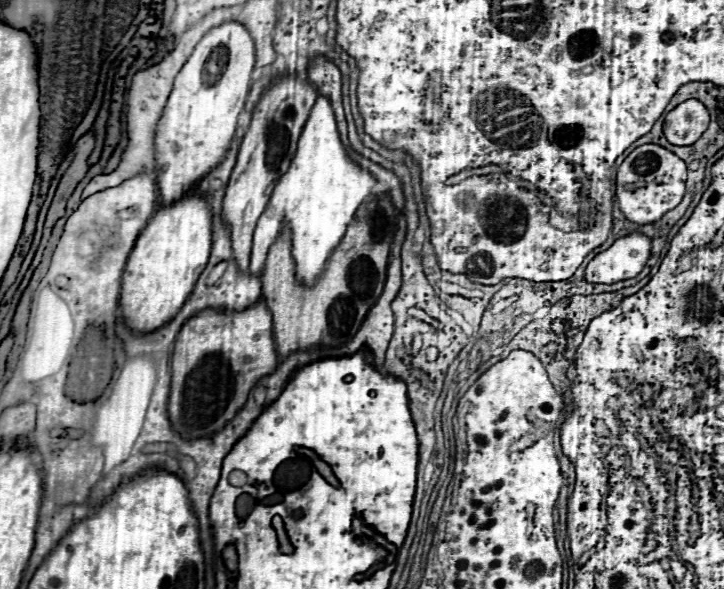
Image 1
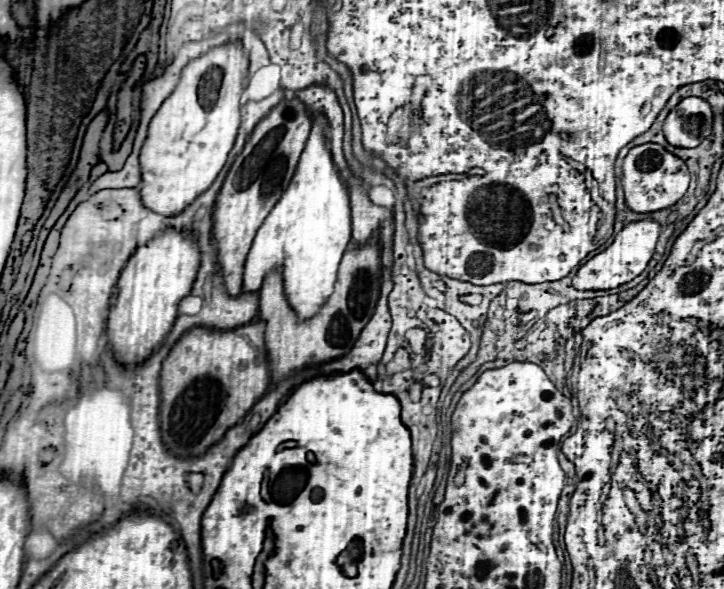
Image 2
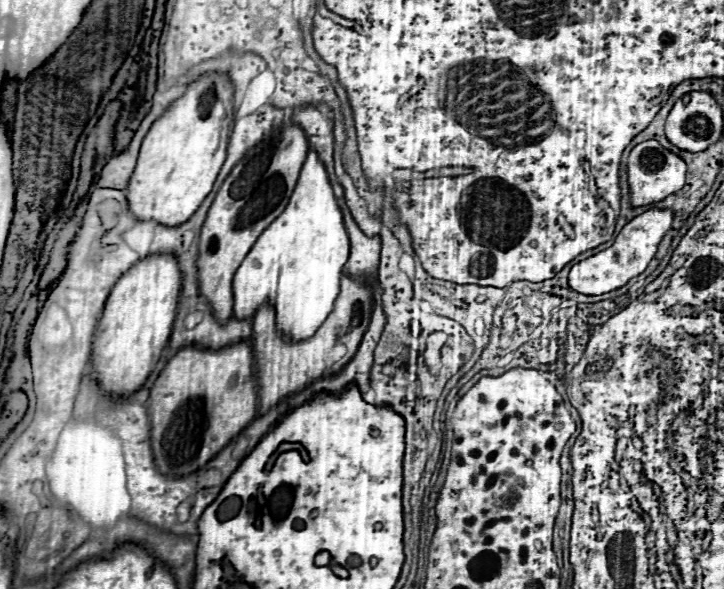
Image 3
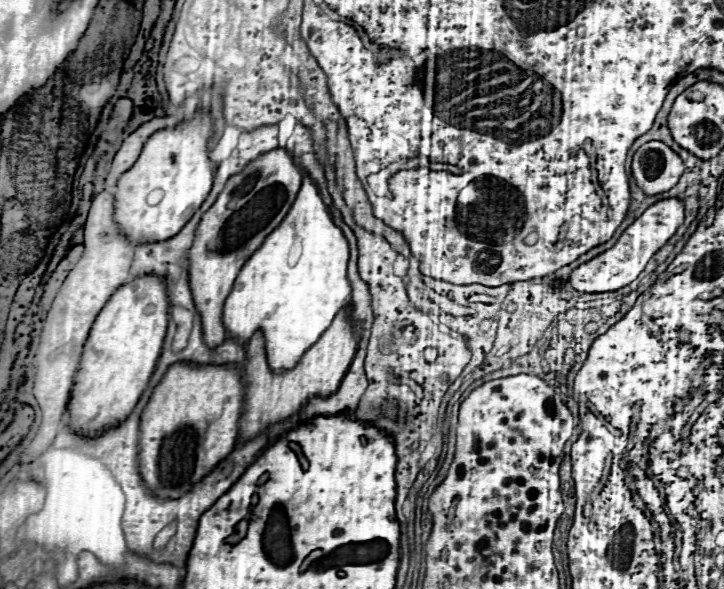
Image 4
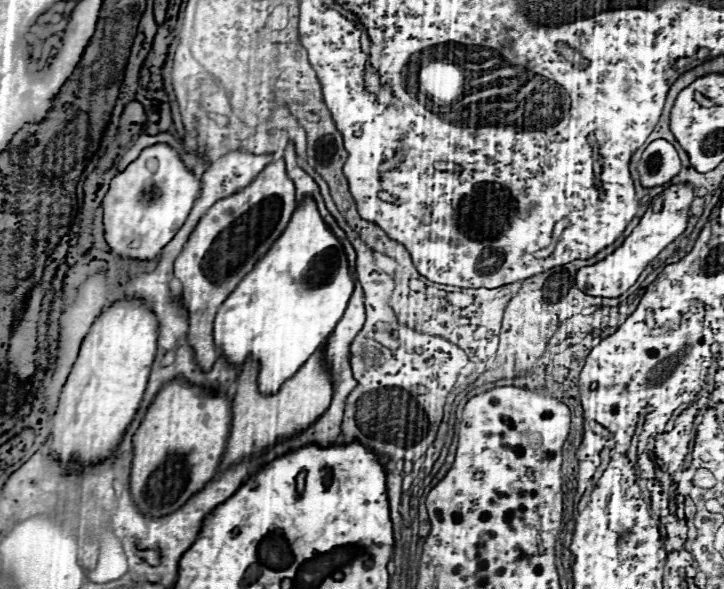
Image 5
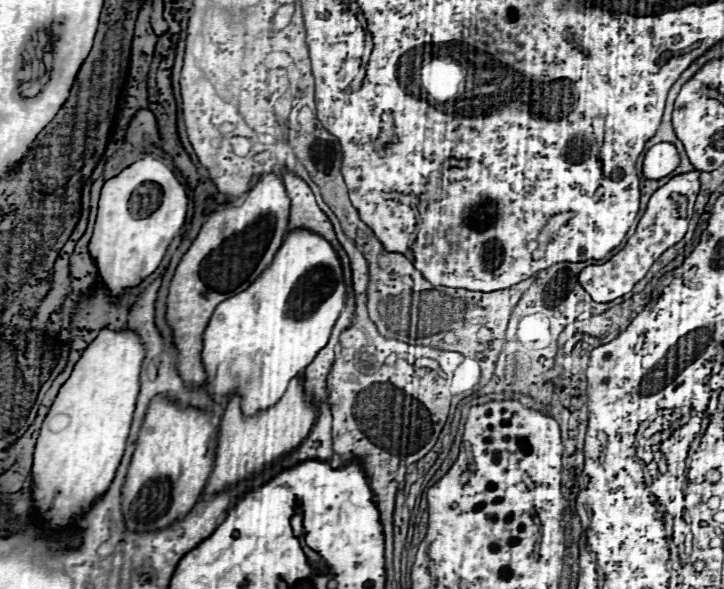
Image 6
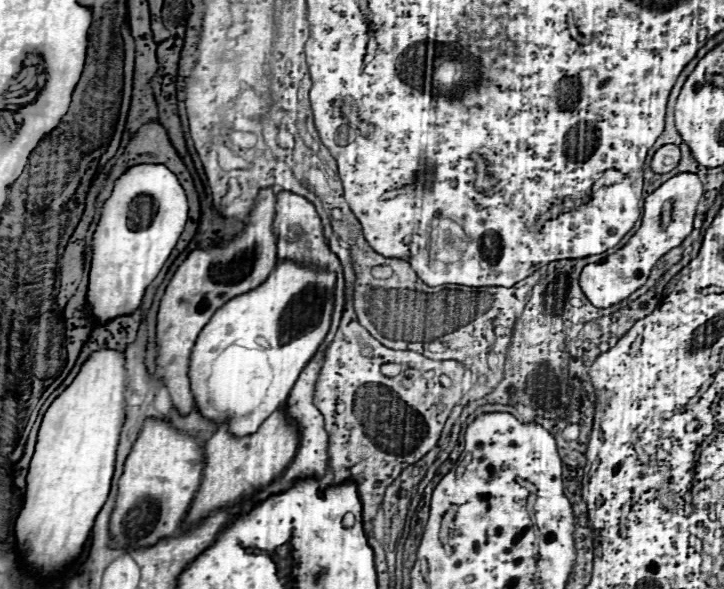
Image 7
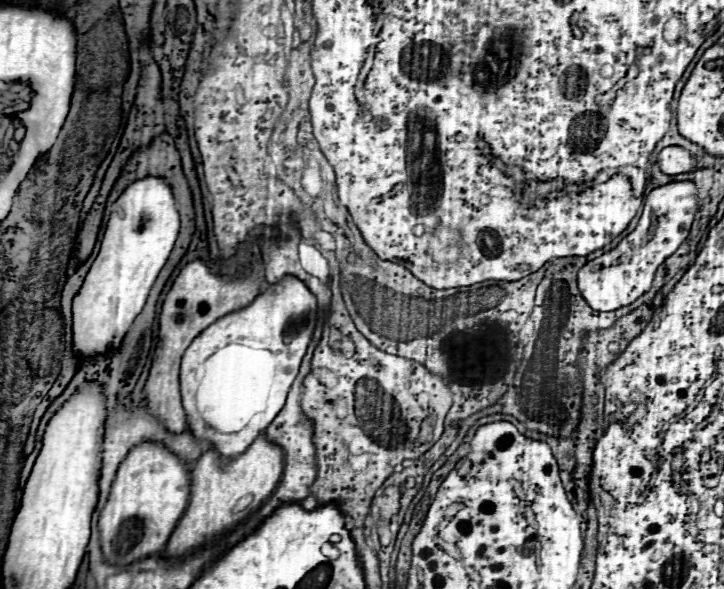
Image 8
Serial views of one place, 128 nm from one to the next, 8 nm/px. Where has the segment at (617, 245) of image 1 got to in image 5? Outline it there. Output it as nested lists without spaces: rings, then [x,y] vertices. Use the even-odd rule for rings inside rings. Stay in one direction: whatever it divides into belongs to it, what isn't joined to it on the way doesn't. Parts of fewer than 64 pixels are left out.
[[[672,184],[662,194],[654,196],[650,202],[646,214],[642,216],[640,224],[632,230],[632,234],[624,240],[624,244],[614,250],[610,256],[606,256],[602,262],[594,266],[584,266],[576,274],[576,286],[588,294],[588,296],[600,296],[600,298],[618,298],[622,296],[642,274],[642,270],[668,246],[672,244],[688,224],[688,210],[694,200],[694,188],[692,184]]]

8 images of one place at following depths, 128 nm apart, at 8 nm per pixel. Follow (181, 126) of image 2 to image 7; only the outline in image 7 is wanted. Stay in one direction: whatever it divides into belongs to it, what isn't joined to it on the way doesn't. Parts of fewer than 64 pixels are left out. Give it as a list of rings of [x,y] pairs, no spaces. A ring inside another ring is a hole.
[[[138,164],[116,180],[92,238],[92,270],[86,308],[96,324],[134,314],[150,282],[172,254],[188,218],[188,202],[178,178],[162,164]]]

